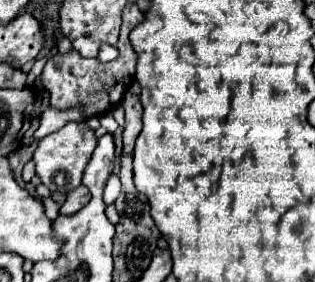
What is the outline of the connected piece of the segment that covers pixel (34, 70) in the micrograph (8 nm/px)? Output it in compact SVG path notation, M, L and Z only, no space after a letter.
M53 47L50 50L49 54L47 54L41 60L37 60L34 63L33 67L28 72L27 84L26 84L27 87L31 87L34 85L34 81L35 81L36 77L38 77L41 74L41 72L42 72L46 62L48 61L48 59L51 58L57 52L56 49L57 49L57 47Z

